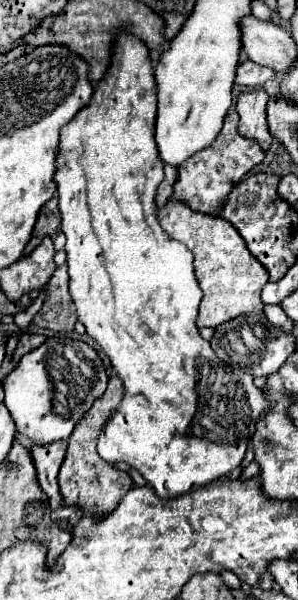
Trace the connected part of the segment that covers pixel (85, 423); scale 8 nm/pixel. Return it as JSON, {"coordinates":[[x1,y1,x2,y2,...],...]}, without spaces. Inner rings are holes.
{"coordinates":[[111,377,105,393,91,405,89,413,85,413,85,417,81,417,81,421,77,423,77,429,73,429,73,433,69,437,67,455,65,455,65,461,59,471,59,487,63,493,65,505,77,505,83,511,93,511,97,515,105,515,105,513,113,511,115,505,121,501,121,497,131,489,133,479,129,477,129,473,119,471,111,463,103,461,95,449,101,427,105,425,107,417,117,409,121,399,123,399,123,383,119,377]]}

